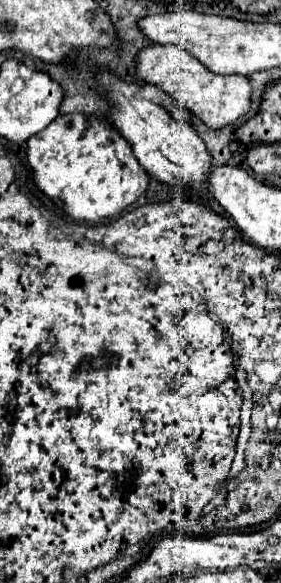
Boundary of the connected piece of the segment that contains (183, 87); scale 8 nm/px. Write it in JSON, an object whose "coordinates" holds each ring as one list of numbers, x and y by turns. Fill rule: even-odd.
{"coordinates":[[150,45,138,51,136,75,140,81,168,93,178,107,188,109,210,129,234,125,234,121,246,115,250,109,250,83,246,77,212,73,178,45]]}

